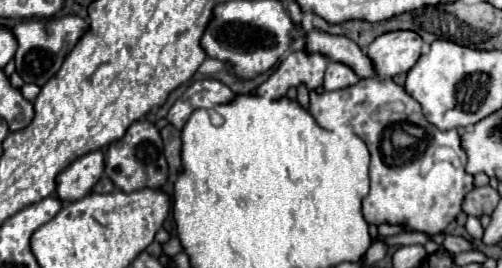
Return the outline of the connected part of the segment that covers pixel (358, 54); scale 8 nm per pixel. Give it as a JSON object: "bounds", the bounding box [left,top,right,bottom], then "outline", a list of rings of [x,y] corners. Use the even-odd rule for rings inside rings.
{"bounds":[304,30,376,78],"outline":[[[310,30],[304,34],[308,52],[320,52],[326,58],[342,62],[350,66],[360,78],[370,78],[376,74],[374,62],[366,56],[366,52],[346,36],[332,36],[320,30]]]}

